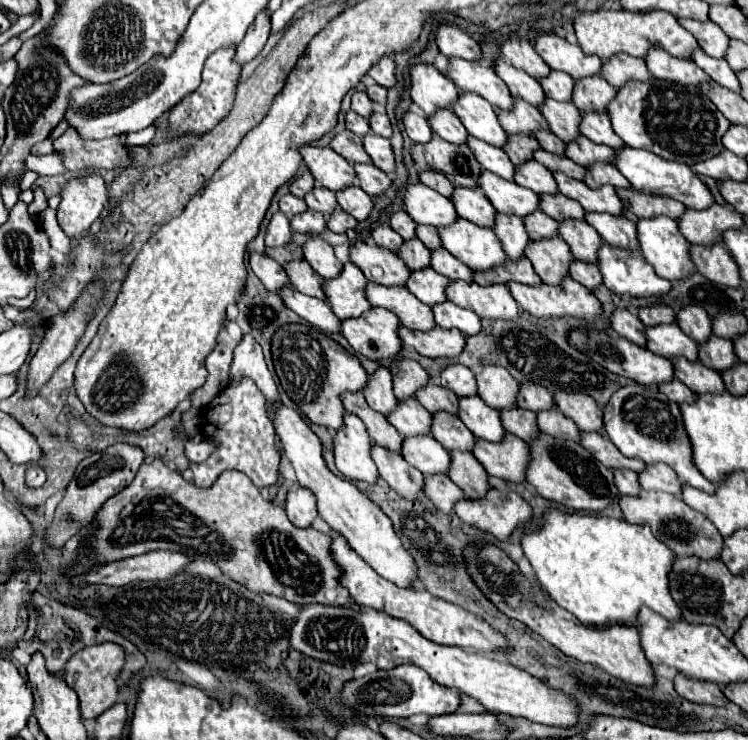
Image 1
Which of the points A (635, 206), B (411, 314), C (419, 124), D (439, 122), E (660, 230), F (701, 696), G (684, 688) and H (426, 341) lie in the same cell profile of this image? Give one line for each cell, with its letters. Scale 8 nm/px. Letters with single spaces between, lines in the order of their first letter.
A
B
C
D
E
F G
H

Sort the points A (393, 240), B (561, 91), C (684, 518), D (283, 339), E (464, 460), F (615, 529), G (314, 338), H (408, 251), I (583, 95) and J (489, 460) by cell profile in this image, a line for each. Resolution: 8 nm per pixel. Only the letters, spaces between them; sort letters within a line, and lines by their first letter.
A
B
C
D G
E
F
H
I
J

